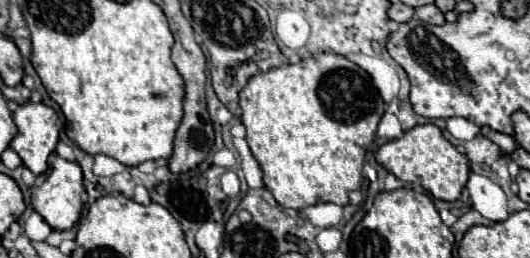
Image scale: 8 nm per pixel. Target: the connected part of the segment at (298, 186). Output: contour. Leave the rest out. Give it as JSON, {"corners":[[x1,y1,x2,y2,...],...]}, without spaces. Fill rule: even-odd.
{"corners":[[317,54,317,58,307,58,299,64,289,64,289,66,281,66,281,68,271,68,263,74,255,74,247,84,245,88,239,92,239,106,243,110,243,124,247,128,247,144,253,152,253,156,257,158,257,162,261,164,261,170,263,170,263,182,265,182,265,188,275,196,277,204,281,204,283,208,293,208,293,210,303,210,307,206,313,206,313,204,319,204,319,202,333,202,333,204,339,204,339,206,345,206,349,204,349,192,353,190,359,190,361,186,361,180,363,180,363,158,365,158,365,152,369,148,369,144,373,142,375,138,375,132,377,132,377,124,385,112,385,104,377,92,377,88,373,86,371,82,371,76,359,68,357,64,349,62,345,56,339,56,339,54]]}

